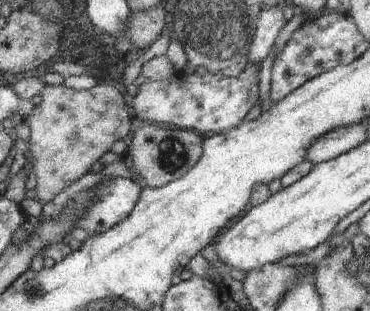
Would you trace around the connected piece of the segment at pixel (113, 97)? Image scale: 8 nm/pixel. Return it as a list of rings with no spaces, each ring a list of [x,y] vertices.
[[[98,79],[97,84],[91,90],[74,90],[64,84],[47,84],[41,96],[41,102],[33,108],[31,115],[26,118],[31,136],[29,137],[29,150],[31,152],[32,171],[37,177],[35,186],[36,200],[41,205],[51,202],[67,186],[71,186],[75,180],[90,172],[93,164],[107,153],[113,144],[119,140],[128,140],[134,129],[132,124],[131,109],[128,108],[121,92],[114,85],[105,84]]]

